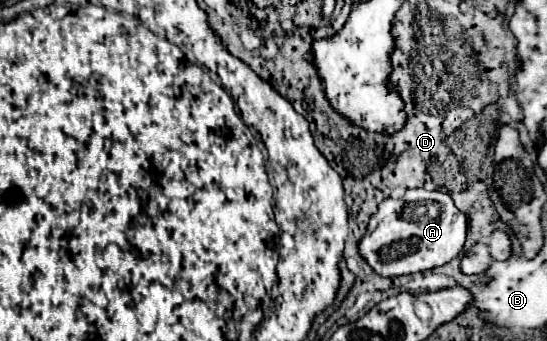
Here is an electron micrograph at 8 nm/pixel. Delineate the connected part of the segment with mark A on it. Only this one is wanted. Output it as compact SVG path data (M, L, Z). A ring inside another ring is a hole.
M409 189L401 199L385 199L371 217L367 235L359 243L361 255L381 277L411 275L449 263L465 245L467 219L443 191Z

